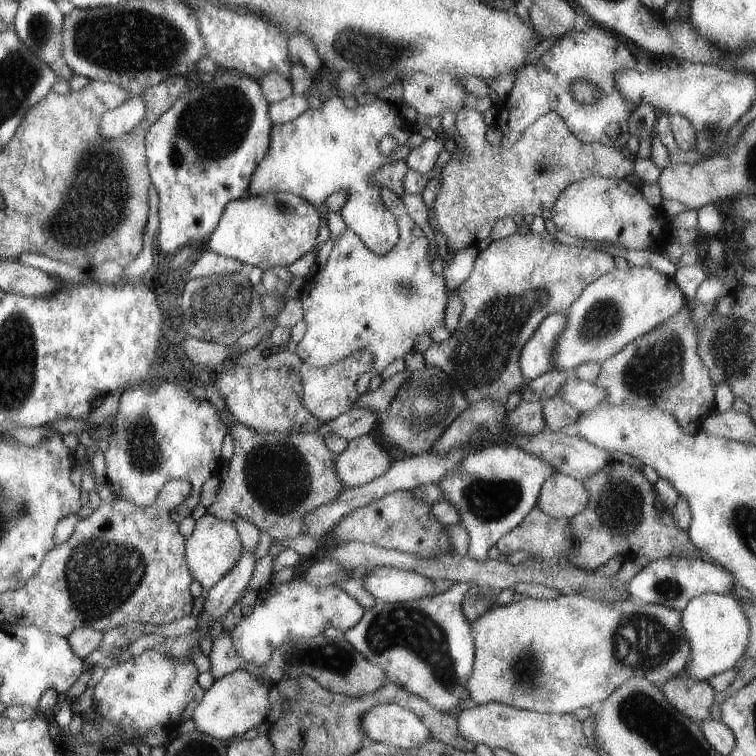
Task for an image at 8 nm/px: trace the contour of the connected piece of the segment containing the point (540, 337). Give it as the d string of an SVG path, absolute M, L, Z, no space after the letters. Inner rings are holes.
M565 311L550 314L524 344L519 358L519 368L524 378L523 387L527 387L528 382L536 380L542 374L554 370L552 346L566 326L566 316L568 314Z

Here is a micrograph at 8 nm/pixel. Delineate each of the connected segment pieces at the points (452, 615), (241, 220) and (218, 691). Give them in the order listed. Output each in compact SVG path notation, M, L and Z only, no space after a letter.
M456 582L450 589L432 598L416 598L412 601L388 603L378 600L372 608L365 610L363 618L344 637L364 658L384 670L388 682L392 682L412 694L420 696L434 710L460 715L458 702L469 698L464 682L472 672L474 644L471 624L462 612L462 600L465 594L474 587L470 582Z
M282 191L246 195L228 202L218 226L206 243L216 254L260 267L263 271L277 266L285 268L315 248L320 220L318 210L300 196Z
M237 669L216 680L204 698L196 706L192 720L196 730L217 740L229 743L241 736L250 736L270 714L269 689L257 678L252 678L245 669Z

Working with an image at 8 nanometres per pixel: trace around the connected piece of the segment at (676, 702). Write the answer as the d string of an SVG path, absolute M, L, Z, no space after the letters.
M678 676L660 688L672 707L692 718L694 722L701 724L711 719L710 709L716 703L716 691L708 681L698 682Z

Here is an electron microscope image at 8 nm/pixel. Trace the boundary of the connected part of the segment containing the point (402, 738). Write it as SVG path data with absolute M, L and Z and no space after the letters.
M396 704L374 706L362 716L362 730L366 734L366 741L383 743L400 749L420 748L424 742L430 742L430 730L424 724L424 720L412 710L402 708Z

